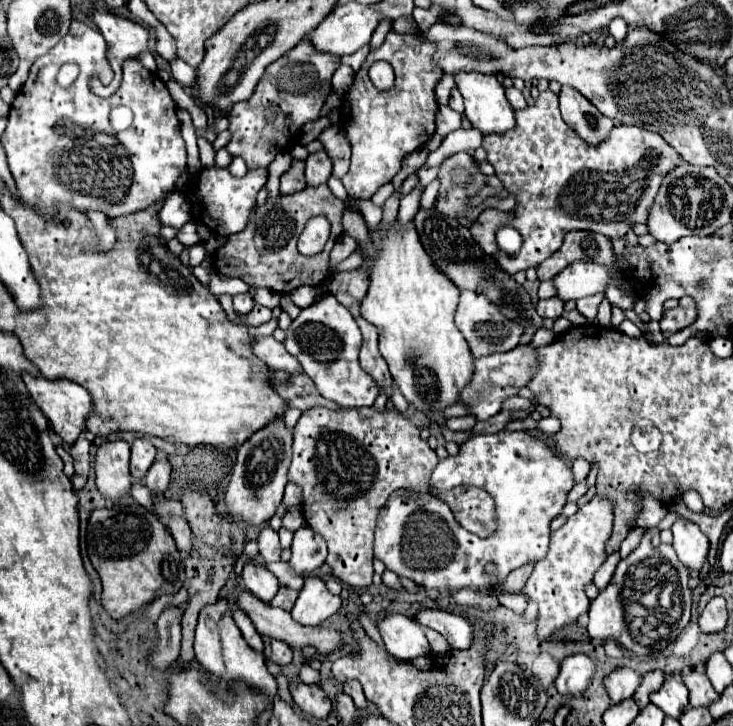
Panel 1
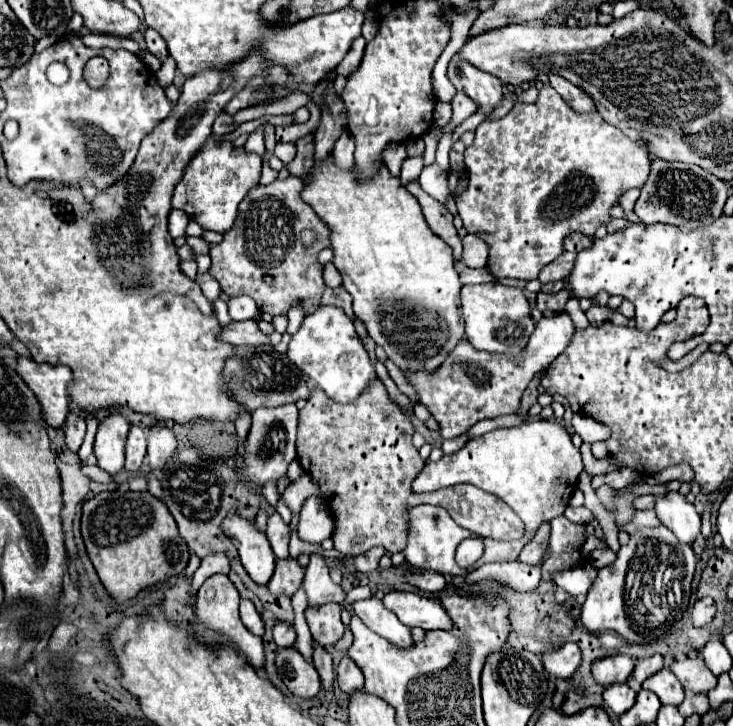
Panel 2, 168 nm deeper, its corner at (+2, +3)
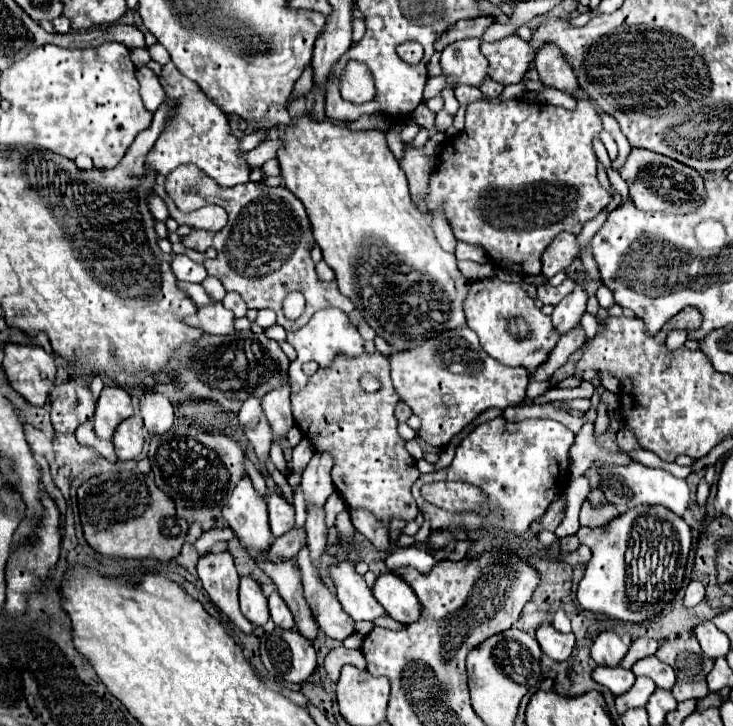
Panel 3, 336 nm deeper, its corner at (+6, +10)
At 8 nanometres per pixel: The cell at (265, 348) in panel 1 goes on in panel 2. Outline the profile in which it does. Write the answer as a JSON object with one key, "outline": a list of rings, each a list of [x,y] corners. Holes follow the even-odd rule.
{"outline":[[[240,321],[240,323],[230,323],[222,327],[220,335],[222,341],[238,347],[238,345],[268,345],[268,335],[264,335],[256,321]]]}

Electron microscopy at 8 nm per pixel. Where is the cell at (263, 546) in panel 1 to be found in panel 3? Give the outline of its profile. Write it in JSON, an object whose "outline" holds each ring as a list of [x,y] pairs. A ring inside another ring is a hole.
{"outline":[[[278,492],[268,496],[268,516],[272,534],[278,538],[294,526],[294,506],[290,506]]]}

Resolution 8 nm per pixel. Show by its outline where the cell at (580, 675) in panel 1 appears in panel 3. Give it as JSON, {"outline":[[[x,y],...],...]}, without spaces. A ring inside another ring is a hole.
{"outline":[[[542,624],[536,630],[536,640],[538,640],[542,652],[556,662],[568,660],[568,656],[574,650],[574,634],[560,634],[550,624]]]}

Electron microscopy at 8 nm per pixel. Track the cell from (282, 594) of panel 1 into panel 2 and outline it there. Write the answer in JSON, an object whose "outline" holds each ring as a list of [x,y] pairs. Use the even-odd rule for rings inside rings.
{"outline":[[[294,557],[276,559],[276,569],[274,569],[272,579],[268,581],[268,589],[276,595],[292,597],[296,589],[300,587],[302,577],[304,577],[304,569],[298,565]]]}

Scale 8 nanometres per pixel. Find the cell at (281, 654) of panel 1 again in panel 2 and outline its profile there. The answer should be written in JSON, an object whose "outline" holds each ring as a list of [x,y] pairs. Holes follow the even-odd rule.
{"outline":[[[276,621],[274,625],[274,641],[278,647],[292,647],[296,641],[296,631],[292,623],[286,621]]]}

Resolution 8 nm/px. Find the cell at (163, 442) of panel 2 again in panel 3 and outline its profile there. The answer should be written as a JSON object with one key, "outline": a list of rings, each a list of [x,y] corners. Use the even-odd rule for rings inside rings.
{"outline":[[[156,390],[146,392],[146,396],[140,400],[140,412],[144,418],[144,426],[150,434],[164,434],[170,430],[174,410],[166,396],[158,394]]]}

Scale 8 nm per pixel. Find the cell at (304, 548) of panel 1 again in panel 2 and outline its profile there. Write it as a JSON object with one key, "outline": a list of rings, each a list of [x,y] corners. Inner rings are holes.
{"outline":[[[308,497],[302,511],[300,511],[300,523],[298,523],[298,535],[302,541],[308,543],[320,543],[322,539],[332,535],[332,515],[326,507],[326,501],[320,497]]]}

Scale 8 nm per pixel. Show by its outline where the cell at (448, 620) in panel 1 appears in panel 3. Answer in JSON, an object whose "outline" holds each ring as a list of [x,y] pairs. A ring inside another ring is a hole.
{"outline":[[[392,572],[378,576],[376,584],[372,586],[372,592],[376,600],[384,606],[388,616],[392,616],[394,620],[404,624],[420,620],[422,604],[418,604],[418,596],[410,590],[410,586],[404,580],[400,580]]]}

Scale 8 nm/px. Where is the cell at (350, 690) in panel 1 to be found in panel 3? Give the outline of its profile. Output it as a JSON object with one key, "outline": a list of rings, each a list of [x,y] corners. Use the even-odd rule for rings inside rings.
{"outline":[[[340,646],[336,650],[332,648],[328,652],[328,656],[324,658],[324,668],[326,668],[326,672],[328,672],[328,676],[330,676],[332,682],[338,682],[340,670],[346,664],[352,664],[356,668],[366,668],[366,660],[364,660],[362,652],[360,650],[348,650],[344,646]]]}

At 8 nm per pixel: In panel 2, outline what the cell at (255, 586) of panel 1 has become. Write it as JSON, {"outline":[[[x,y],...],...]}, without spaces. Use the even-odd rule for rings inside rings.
{"outline":[[[232,509],[222,521],[222,531],[236,545],[242,565],[252,581],[258,585],[266,585],[272,577],[276,561],[266,533],[256,527],[254,519],[242,517],[236,509]]]}

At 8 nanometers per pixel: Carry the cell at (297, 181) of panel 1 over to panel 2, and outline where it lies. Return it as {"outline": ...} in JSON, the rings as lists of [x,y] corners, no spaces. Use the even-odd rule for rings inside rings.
{"outline":[[[306,135],[306,137],[300,137],[296,143],[298,147],[298,155],[296,159],[286,165],[290,175],[296,175],[296,177],[306,177],[308,171],[312,169],[314,165],[314,135]]]}

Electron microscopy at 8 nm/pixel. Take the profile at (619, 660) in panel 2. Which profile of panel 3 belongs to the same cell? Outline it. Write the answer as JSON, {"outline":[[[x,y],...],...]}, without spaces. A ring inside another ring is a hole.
{"outline":[[[602,632],[594,640],[590,656],[598,666],[618,666],[620,660],[626,656],[626,652],[628,652],[628,648],[624,646],[624,642],[620,640],[618,634]]]}

